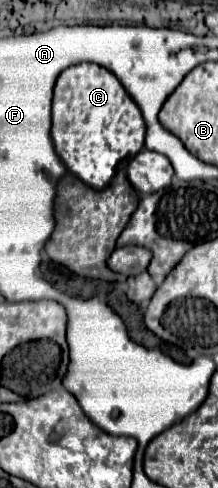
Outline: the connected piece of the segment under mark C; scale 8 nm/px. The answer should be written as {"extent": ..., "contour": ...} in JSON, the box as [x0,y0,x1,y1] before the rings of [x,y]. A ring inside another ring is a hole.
{"extent":[52,63,146,189],"contour":[[[80,63],[58,75],[52,105],[54,149],[66,169],[86,185],[94,189],[108,187],[118,163],[134,157],[144,147],[144,139],[146,121],[138,105],[108,69],[94,63]]]}

